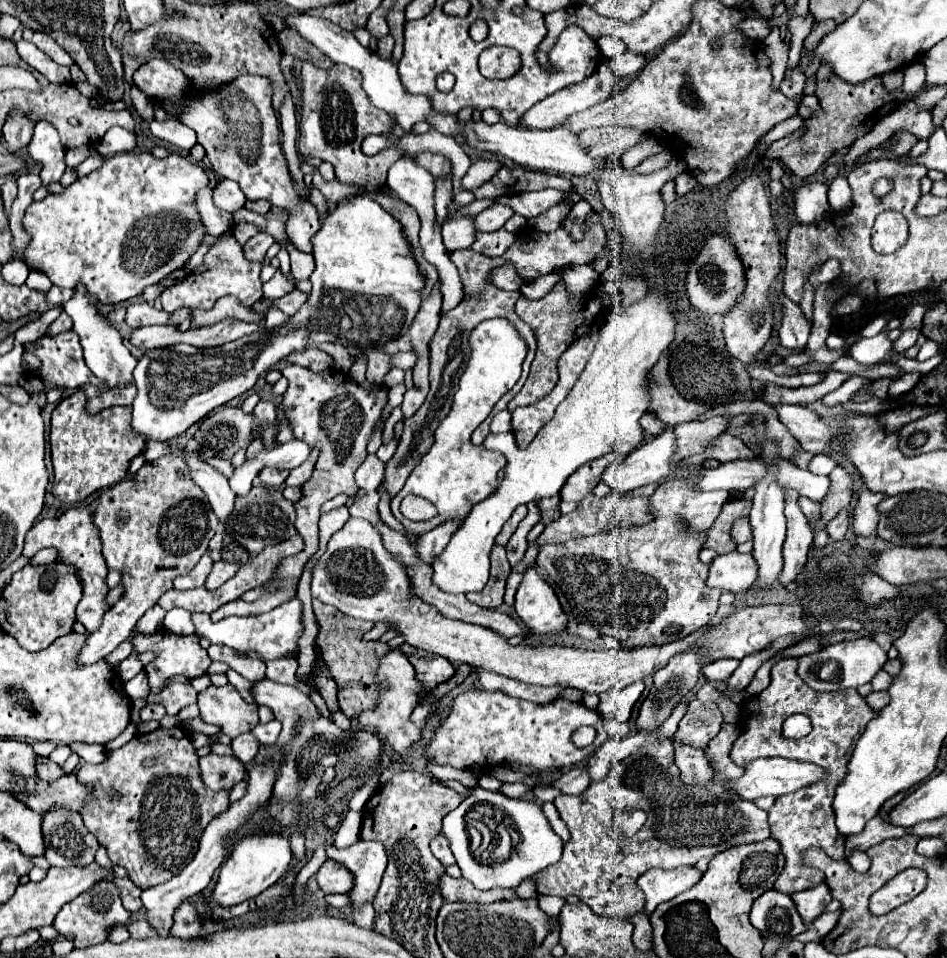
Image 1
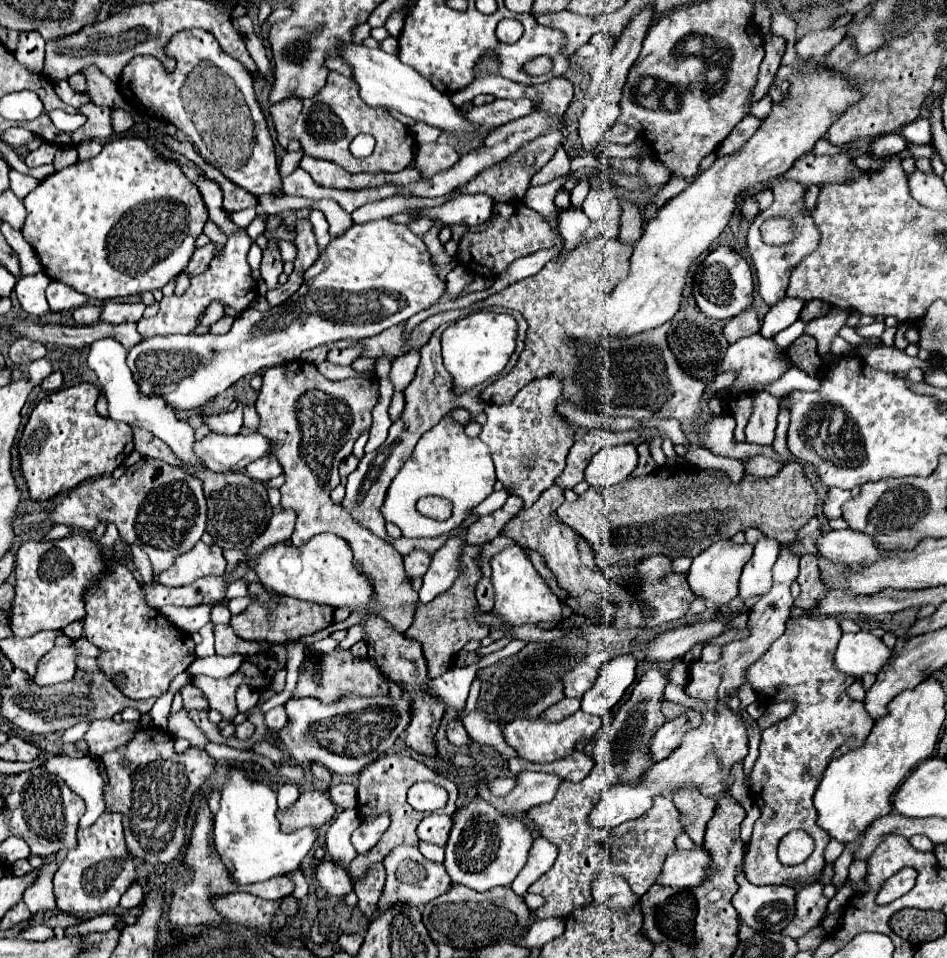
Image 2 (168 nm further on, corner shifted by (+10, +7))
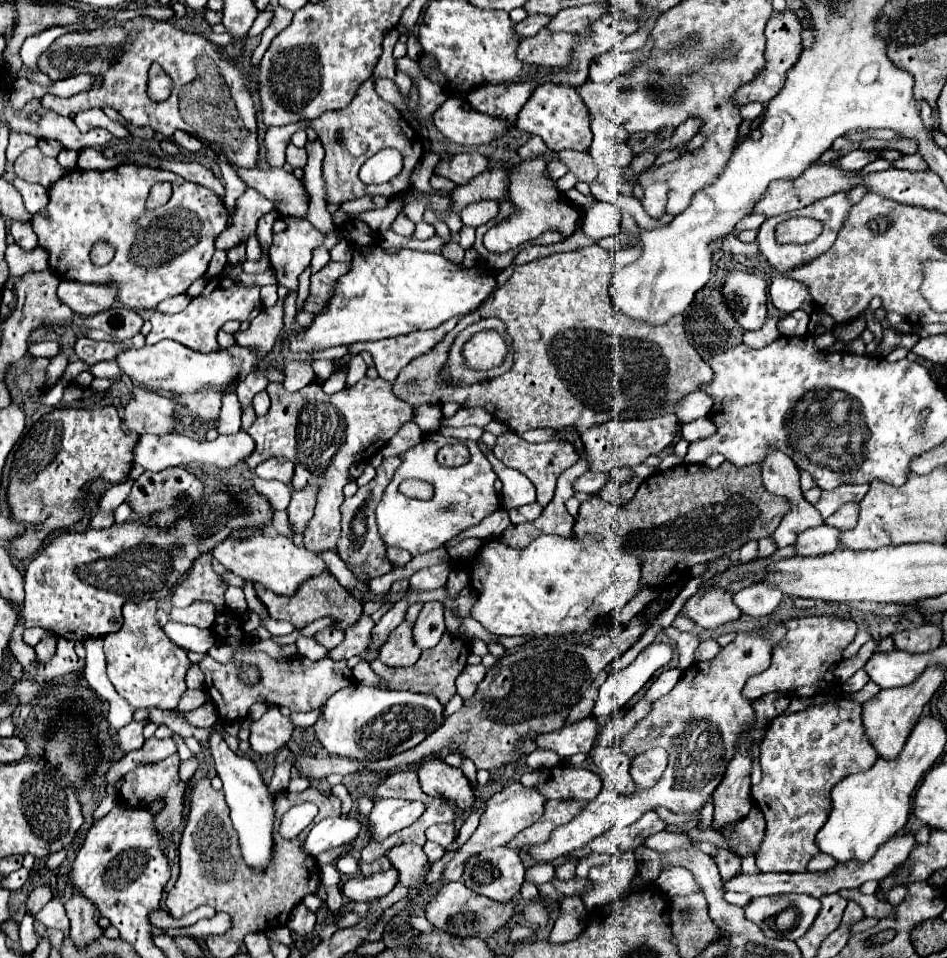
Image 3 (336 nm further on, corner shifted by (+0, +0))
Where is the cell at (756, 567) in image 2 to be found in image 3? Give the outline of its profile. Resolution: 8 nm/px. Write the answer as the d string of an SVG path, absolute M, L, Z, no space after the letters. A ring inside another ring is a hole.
M764 581L754 583L734 593L734 603L740 607L742 613L752 615L752 617L770 615L778 607L780 599L782 599L782 591Z

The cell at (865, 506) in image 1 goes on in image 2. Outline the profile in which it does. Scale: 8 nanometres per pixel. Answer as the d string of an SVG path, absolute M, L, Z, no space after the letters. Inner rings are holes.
M828 488L826 498L822 500L822 514L826 518L840 518L842 516L842 504L856 496L858 488L852 490L840 490L840 488Z

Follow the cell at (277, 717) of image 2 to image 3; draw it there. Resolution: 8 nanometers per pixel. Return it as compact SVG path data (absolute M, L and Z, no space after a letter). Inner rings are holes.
M314 709L314 711L308 711L308 713L292 713L290 715L290 721L296 725L296 727L310 727L316 719L318 719L320 711Z

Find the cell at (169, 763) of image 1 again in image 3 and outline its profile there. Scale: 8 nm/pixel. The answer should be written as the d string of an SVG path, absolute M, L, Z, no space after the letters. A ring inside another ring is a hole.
M174 753L174 755L166 757L164 761L158 761L158 763L146 765L146 767L138 767L138 769L126 773L124 783L120 787L120 797L118 797L118 801L122 805L134 805L134 807L150 807L156 801L164 803L164 807L158 813L154 813L154 827L160 833L164 843L172 841L172 833L178 831L180 827L184 827L184 817L182 817L184 793L190 789L190 783L180 779L178 763L180 763L180 757L178 757L178 753Z

